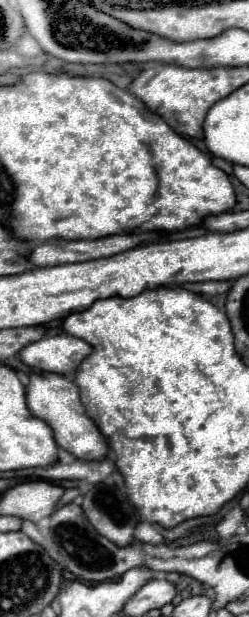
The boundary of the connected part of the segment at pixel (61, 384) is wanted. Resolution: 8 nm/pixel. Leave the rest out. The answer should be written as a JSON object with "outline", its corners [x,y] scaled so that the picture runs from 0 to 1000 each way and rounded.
{"outline":[[[120,605],[112,627],[104,627],[104,653],[112,653],[120,669],[137,669],[137,676],[185,682],[209,692],[225,718],[257,731],[289,734],[305,744],[386,747],[426,737],[434,731],[426,708],[394,699],[378,682],[345,676],[337,656],[321,650],[313,624],[297,621],[289,611],[233,608],[233,605]]]}

